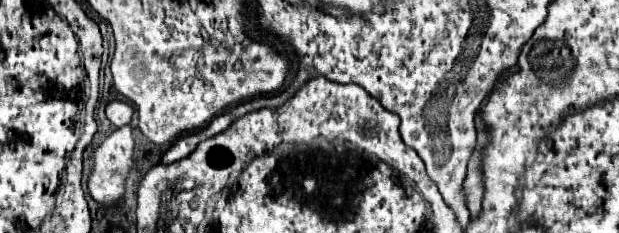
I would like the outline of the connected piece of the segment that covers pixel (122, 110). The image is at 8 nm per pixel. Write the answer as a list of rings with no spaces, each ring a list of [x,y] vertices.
[[[114,100],[114,102],[110,102],[106,106],[106,116],[116,128],[130,124],[132,114],[134,114],[134,108],[130,104],[126,104],[126,102],[120,102],[120,100]]]

